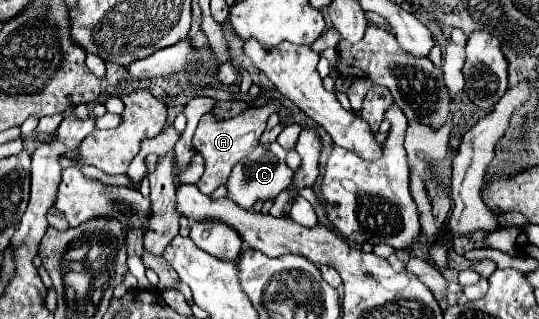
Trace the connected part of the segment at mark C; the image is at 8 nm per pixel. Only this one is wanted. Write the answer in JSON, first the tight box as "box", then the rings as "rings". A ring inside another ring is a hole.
{"box":[225,142,293,210],"rings":[[[277,142],[257,146],[251,152],[251,156],[247,156],[247,160],[239,160],[239,164],[235,164],[235,168],[231,170],[231,176],[225,184],[227,198],[235,202],[239,208],[251,210],[259,200],[265,202],[265,200],[277,198],[277,194],[291,184],[291,176],[293,176],[293,170],[285,164],[285,150]]]}

